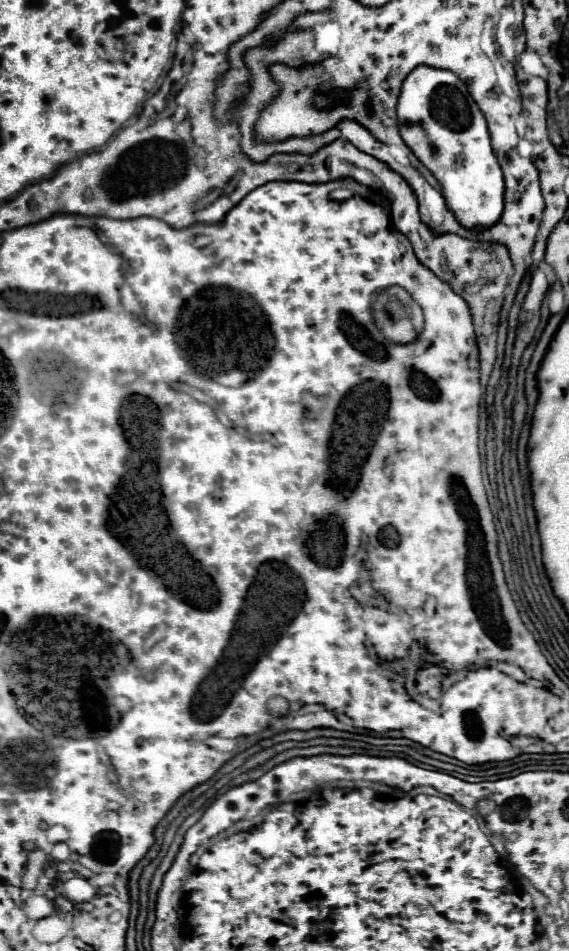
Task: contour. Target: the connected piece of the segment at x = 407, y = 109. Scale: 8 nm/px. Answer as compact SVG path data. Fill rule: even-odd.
M422 65L406 77L400 99L398 99L398 129L400 129L404 143L412 149L412 153L424 163L424 167L440 183L446 205L462 227L480 231L480 229L490 229L498 223L504 211L502 169L492 151L490 131L488 131L482 111L470 97L466 85L452 71L442 71L442 69L432 69L432 67Z

